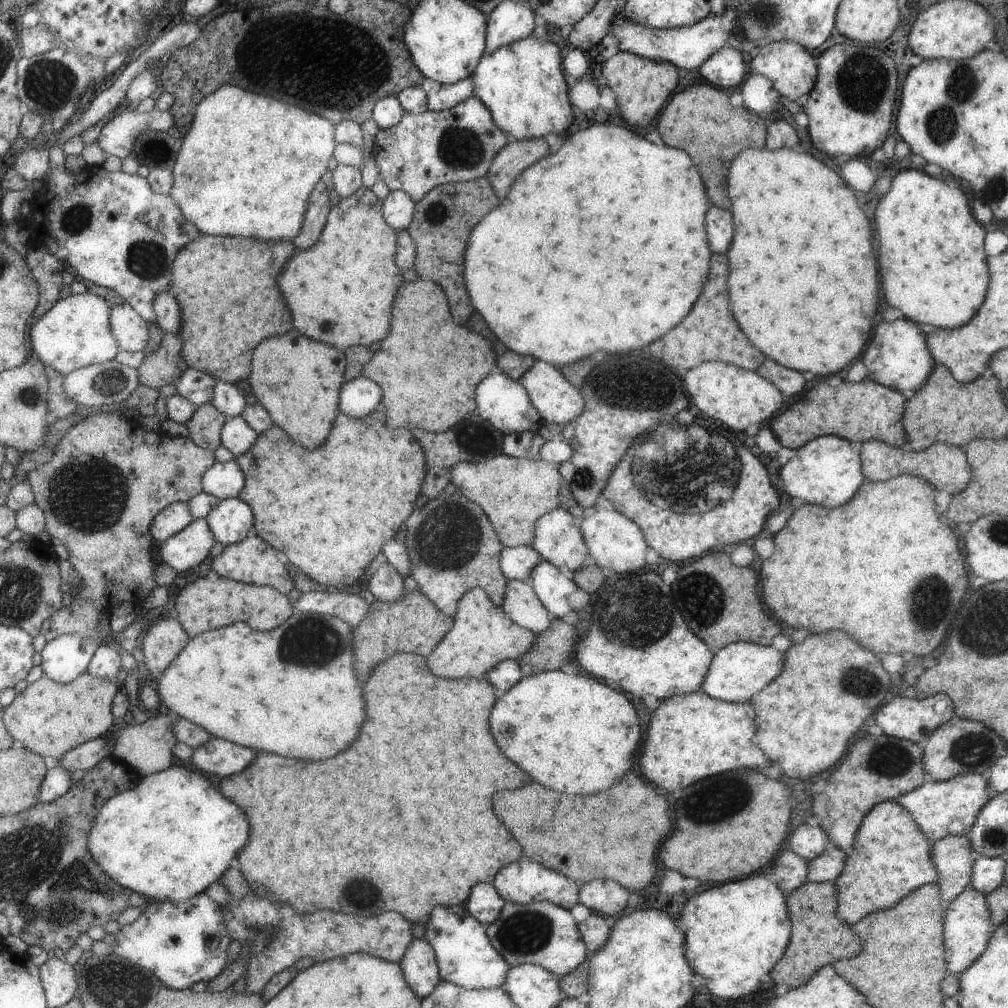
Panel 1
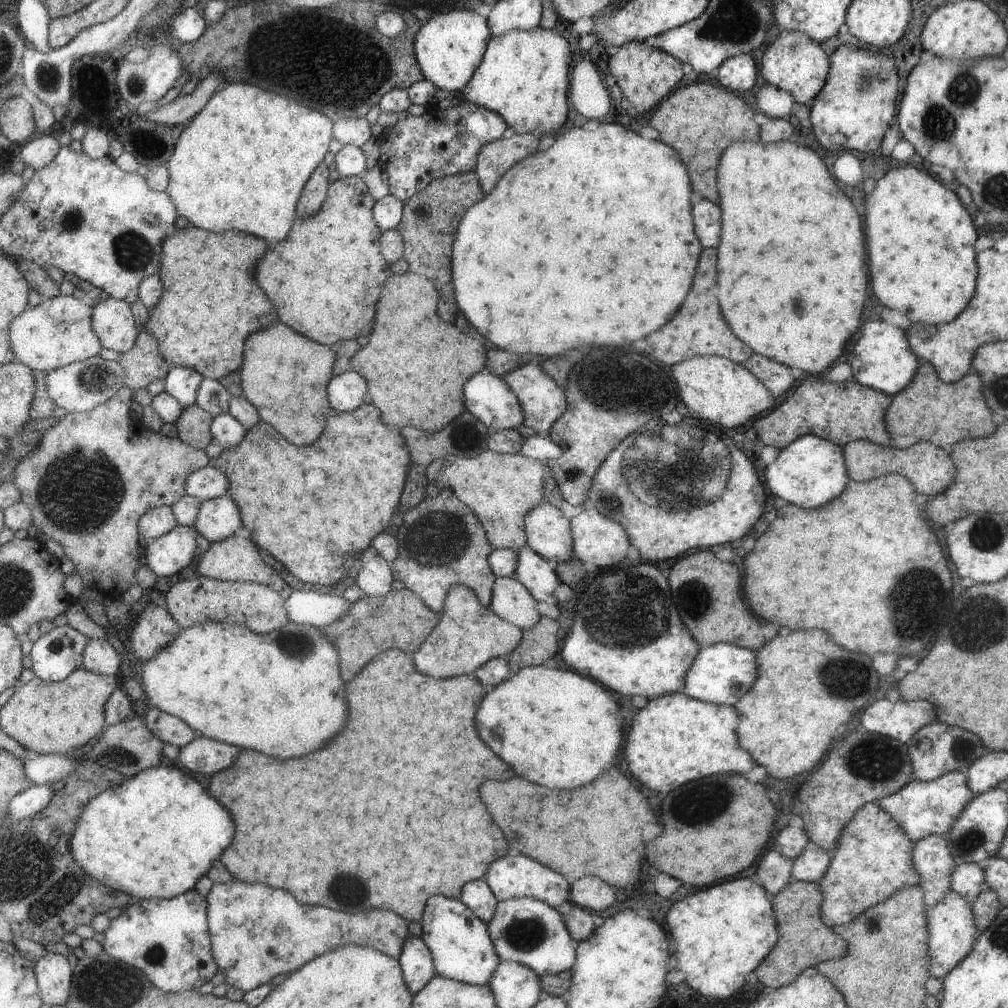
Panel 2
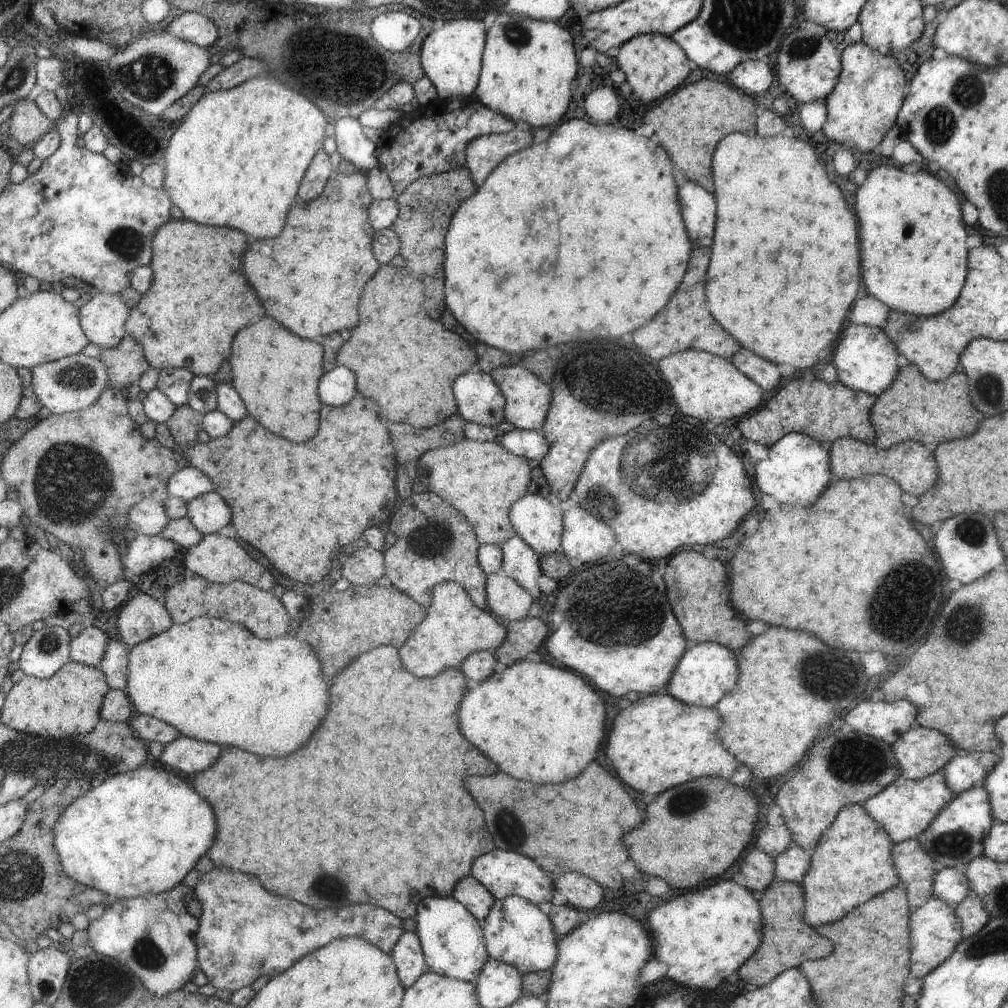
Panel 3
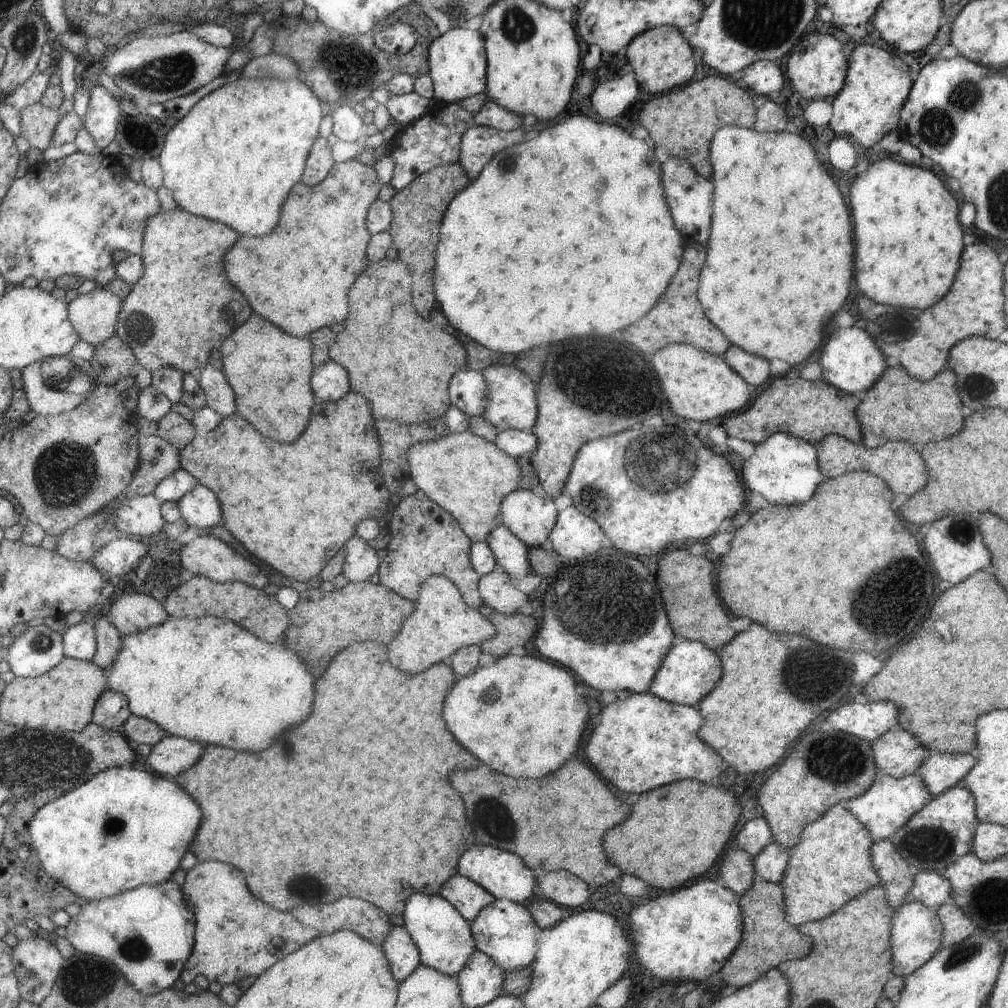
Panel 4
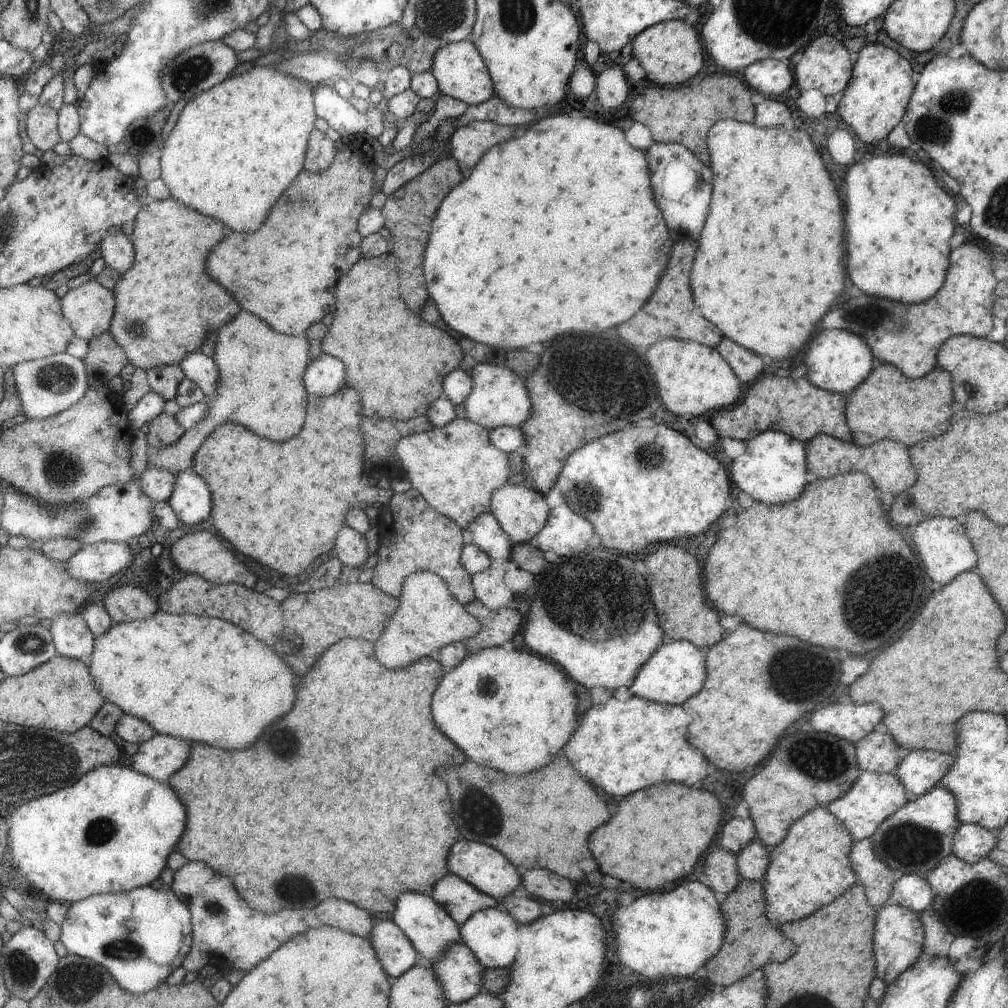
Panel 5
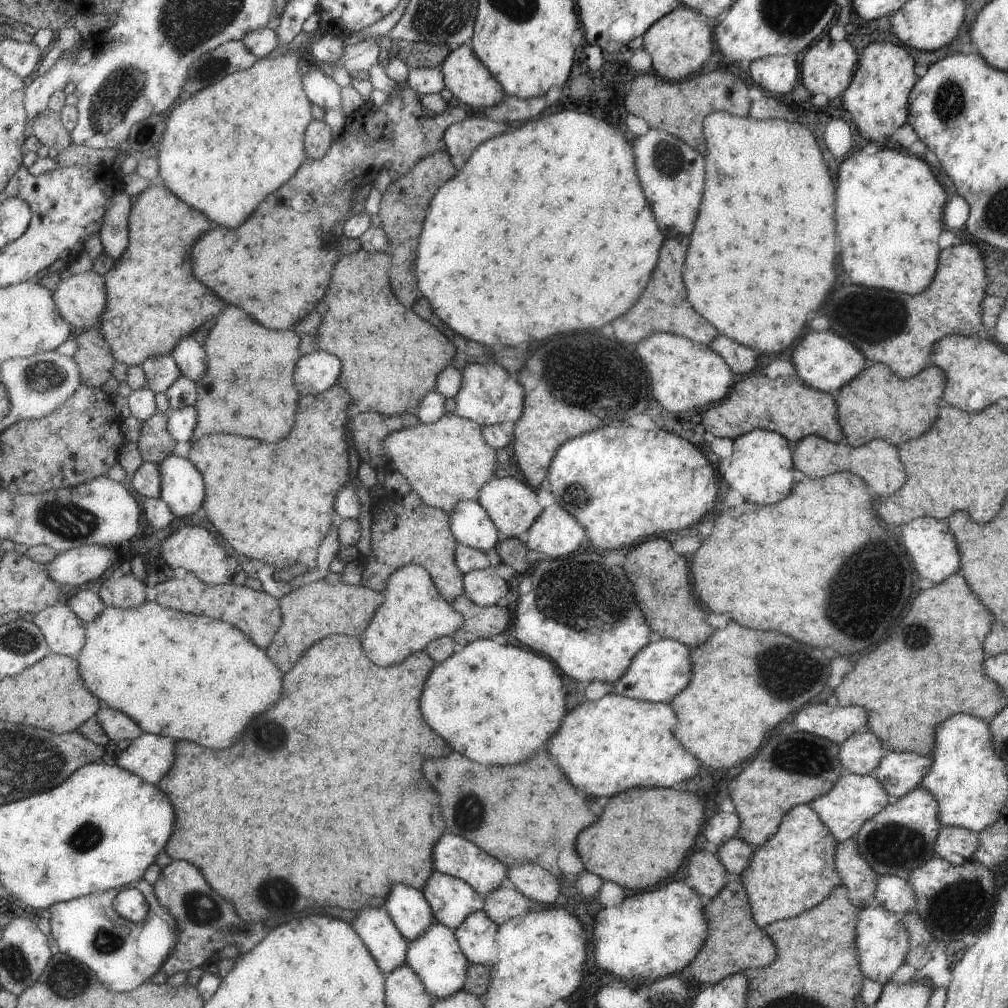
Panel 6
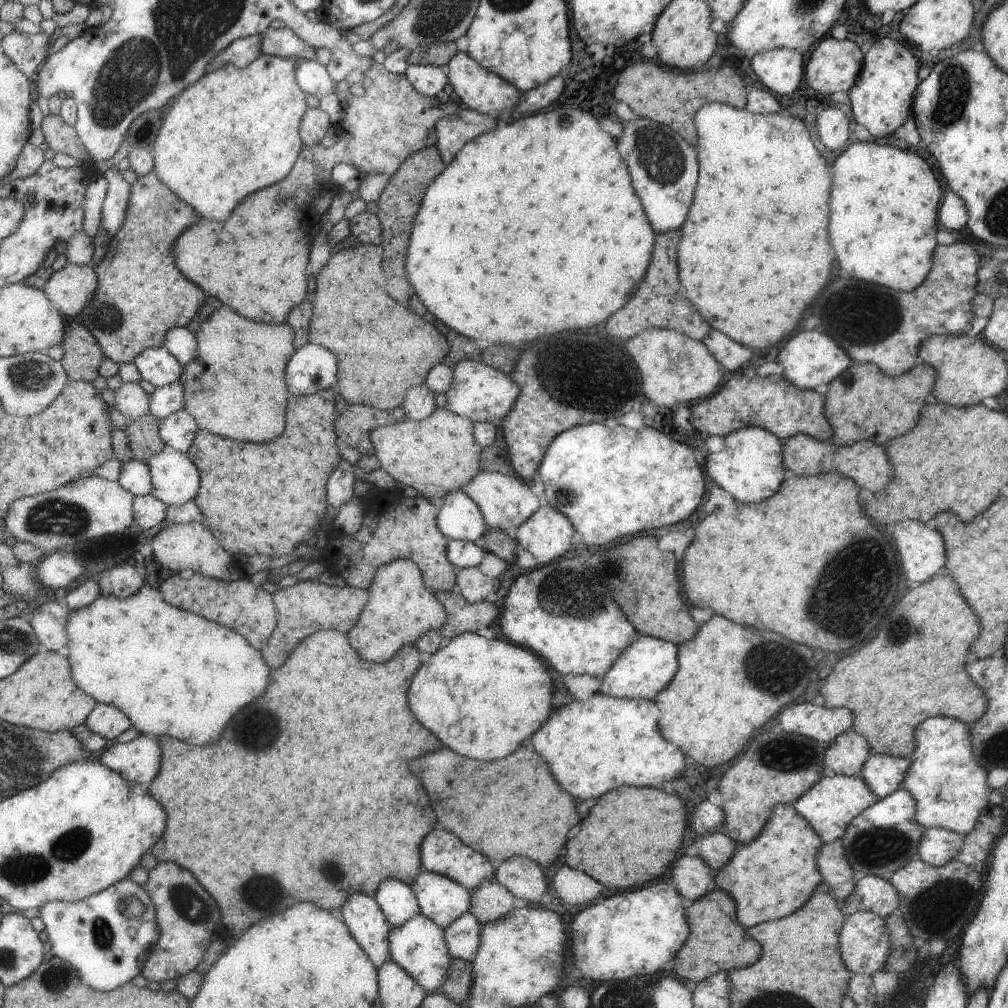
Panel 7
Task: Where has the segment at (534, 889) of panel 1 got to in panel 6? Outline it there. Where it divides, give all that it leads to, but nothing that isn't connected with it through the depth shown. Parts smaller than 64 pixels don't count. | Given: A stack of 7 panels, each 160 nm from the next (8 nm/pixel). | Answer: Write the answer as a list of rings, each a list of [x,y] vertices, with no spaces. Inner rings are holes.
[[[445,834],[441,838],[441,842],[437,844],[433,864],[435,864],[435,871],[465,880],[467,884],[472,885],[483,896],[489,895],[495,888],[500,888],[501,882],[509,877],[509,867],[507,865],[485,852],[484,849],[481,850],[477,844],[469,842],[461,836],[453,836],[453,834]]]

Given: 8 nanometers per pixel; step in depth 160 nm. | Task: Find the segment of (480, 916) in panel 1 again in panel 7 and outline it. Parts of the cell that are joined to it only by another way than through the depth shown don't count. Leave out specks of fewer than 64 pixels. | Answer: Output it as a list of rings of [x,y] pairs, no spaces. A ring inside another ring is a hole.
[[[423,870],[412,887],[422,913],[441,928],[449,928],[471,910],[472,892],[448,876]]]

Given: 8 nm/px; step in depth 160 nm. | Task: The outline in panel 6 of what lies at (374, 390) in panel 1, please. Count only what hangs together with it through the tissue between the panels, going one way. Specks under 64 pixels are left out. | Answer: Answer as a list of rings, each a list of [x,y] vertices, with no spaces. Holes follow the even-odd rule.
[[[316,349],[301,356],[296,370],[299,392],[303,396],[305,394],[318,396],[328,392],[331,386],[338,385],[341,376],[341,358]]]

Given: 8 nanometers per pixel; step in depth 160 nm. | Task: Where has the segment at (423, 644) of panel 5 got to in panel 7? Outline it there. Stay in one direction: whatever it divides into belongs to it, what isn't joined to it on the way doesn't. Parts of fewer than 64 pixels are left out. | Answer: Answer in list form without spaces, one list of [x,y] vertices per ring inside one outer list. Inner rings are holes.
[[[395,559],[379,567],[368,591],[369,602],[349,640],[353,648],[371,662],[389,662],[401,647],[415,644],[430,630],[441,630],[448,621],[445,605],[429,590],[424,572],[414,560]]]

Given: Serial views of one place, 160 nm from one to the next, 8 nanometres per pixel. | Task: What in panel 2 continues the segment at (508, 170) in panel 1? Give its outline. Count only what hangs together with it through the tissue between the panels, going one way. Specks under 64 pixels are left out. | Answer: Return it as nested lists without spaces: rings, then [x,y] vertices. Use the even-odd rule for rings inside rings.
[[[510,133],[507,137],[485,144],[477,156],[476,173],[484,191],[488,194],[494,191],[502,176],[521,162],[524,158],[535,153],[537,138],[535,134]]]

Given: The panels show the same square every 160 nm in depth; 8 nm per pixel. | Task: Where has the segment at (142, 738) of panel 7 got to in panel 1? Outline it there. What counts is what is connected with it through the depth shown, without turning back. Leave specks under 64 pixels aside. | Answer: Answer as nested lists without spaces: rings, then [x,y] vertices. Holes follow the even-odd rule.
[[[211,737],[207,744],[194,749],[191,759],[199,770],[224,779],[243,772],[256,759],[257,754],[254,748]]]

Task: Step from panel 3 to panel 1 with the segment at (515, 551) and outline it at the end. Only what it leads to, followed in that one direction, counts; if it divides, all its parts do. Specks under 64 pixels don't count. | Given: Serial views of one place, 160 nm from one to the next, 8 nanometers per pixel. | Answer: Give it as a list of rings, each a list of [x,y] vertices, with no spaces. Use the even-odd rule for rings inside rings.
[[[541,560],[531,569],[529,583],[551,617],[561,619],[571,610],[565,596],[570,592],[575,592],[577,586],[570,575],[547,561]]]

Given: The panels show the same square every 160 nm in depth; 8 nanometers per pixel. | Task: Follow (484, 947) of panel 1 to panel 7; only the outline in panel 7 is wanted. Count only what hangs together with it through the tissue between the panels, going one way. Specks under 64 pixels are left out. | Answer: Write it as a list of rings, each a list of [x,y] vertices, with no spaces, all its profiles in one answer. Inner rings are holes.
[[[399,879],[385,880],[385,884],[381,884],[376,899],[394,927],[404,925],[406,921],[422,912],[413,887]]]

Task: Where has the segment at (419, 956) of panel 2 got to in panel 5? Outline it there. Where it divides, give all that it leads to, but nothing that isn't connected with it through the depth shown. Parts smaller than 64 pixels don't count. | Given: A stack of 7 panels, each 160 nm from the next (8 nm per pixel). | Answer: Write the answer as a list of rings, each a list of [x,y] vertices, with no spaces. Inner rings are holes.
[[[393,919],[377,921],[369,940],[392,979],[404,975],[417,964],[418,950]]]

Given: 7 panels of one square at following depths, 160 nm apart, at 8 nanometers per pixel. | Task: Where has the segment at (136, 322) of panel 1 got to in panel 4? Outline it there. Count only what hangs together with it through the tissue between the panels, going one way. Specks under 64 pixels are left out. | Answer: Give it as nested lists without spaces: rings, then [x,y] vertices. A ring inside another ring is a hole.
[[[97,287],[75,297],[68,304],[68,309],[80,338],[96,347],[116,334],[123,306],[124,300],[117,294]]]

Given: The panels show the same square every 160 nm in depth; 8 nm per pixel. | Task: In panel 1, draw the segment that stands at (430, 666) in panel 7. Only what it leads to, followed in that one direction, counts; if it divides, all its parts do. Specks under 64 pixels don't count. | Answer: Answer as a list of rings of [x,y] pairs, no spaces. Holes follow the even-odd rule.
[[[557,669],[525,677],[501,696],[503,698],[491,714],[493,736],[497,736],[503,752],[513,762],[521,764],[521,768],[525,768],[529,776],[545,788],[571,796],[597,794],[613,786],[631,766],[633,752],[639,744],[639,726],[637,714],[631,702],[623,696],[623,691],[615,692],[613,687],[605,686],[595,678],[591,680],[580,674],[570,676]]]

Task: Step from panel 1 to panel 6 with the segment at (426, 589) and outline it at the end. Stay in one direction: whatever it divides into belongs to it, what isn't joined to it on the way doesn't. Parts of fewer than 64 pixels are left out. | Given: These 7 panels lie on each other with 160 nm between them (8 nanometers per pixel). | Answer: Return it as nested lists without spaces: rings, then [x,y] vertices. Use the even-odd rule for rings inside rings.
[[[409,492],[404,498],[397,498],[397,495],[395,493],[393,496],[395,500],[385,498],[385,502],[381,502],[379,506],[374,505],[372,508],[371,552],[359,559],[364,568],[362,585],[386,593],[387,584],[393,572],[397,572],[399,568],[405,567],[407,564],[416,563],[428,569],[439,592],[448,602],[453,602],[459,596],[466,595],[464,573],[458,568],[456,560],[456,549],[459,543],[457,538],[453,536],[452,529],[449,528],[448,513],[445,510],[428,506],[417,492]]]

